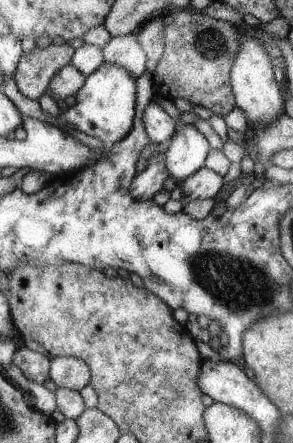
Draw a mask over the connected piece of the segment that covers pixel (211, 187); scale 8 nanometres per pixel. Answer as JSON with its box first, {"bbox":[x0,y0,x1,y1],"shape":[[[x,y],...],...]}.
{"bbox":[179,168,224,200],"shape":[[[200,168],[189,178],[179,182],[182,195],[191,200],[215,198],[224,186],[223,177],[208,168]]]}

